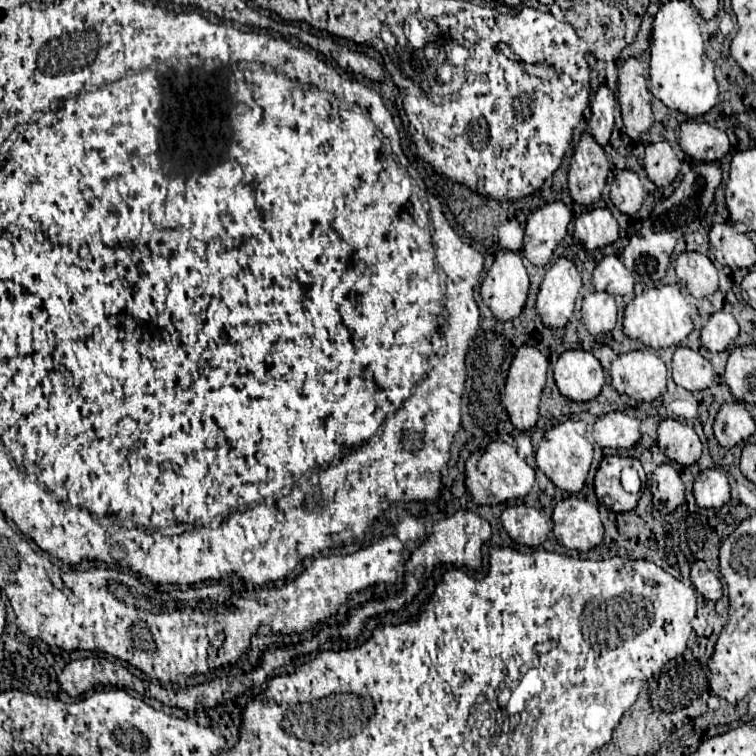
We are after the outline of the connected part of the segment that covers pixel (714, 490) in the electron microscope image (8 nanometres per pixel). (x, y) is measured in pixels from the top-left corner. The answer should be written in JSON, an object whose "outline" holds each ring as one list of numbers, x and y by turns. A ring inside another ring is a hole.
{"outline":[[719,469,701,471,693,481,693,495,699,507,705,507,705,509,723,507,731,499,727,475]]}

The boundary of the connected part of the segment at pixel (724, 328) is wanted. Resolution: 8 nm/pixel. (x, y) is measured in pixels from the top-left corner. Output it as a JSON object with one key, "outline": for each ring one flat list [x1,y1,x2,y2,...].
{"outline":[[713,313,701,329,701,345,709,351,725,351,739,335,739,325,731,313]]}

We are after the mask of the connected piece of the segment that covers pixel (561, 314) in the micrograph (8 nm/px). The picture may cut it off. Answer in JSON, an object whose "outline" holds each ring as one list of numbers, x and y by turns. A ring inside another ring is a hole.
{"outline":[[559,257,545,273,537,295,537,309,545,327,563,327,573,317,581,273,567,257]]}

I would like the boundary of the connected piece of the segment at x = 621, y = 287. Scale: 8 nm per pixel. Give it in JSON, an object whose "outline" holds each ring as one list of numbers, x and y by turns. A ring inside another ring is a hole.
{"outline":[[607,255,593,271,593,285,597,291,607,291,611,295,631,295,635,281,619,257]]}

